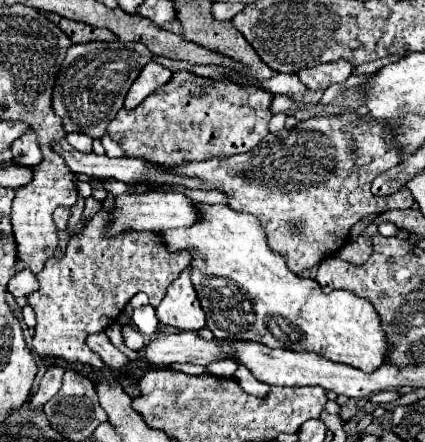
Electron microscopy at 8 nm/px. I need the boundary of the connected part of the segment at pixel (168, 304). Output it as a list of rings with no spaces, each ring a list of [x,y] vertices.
[[[186,267],[166,291],[166,297],[156,307],[158,321],[182,331],[198,331],[206,325],[204,311],[198,303],[198,295],[190,281],[192,267]]]

